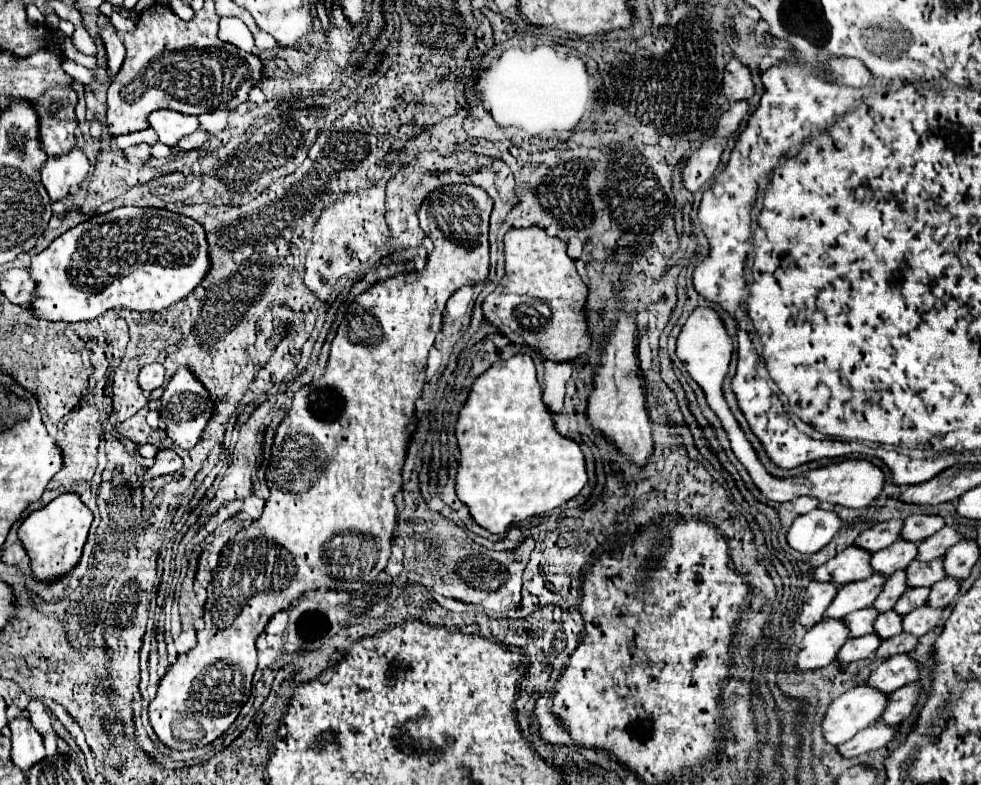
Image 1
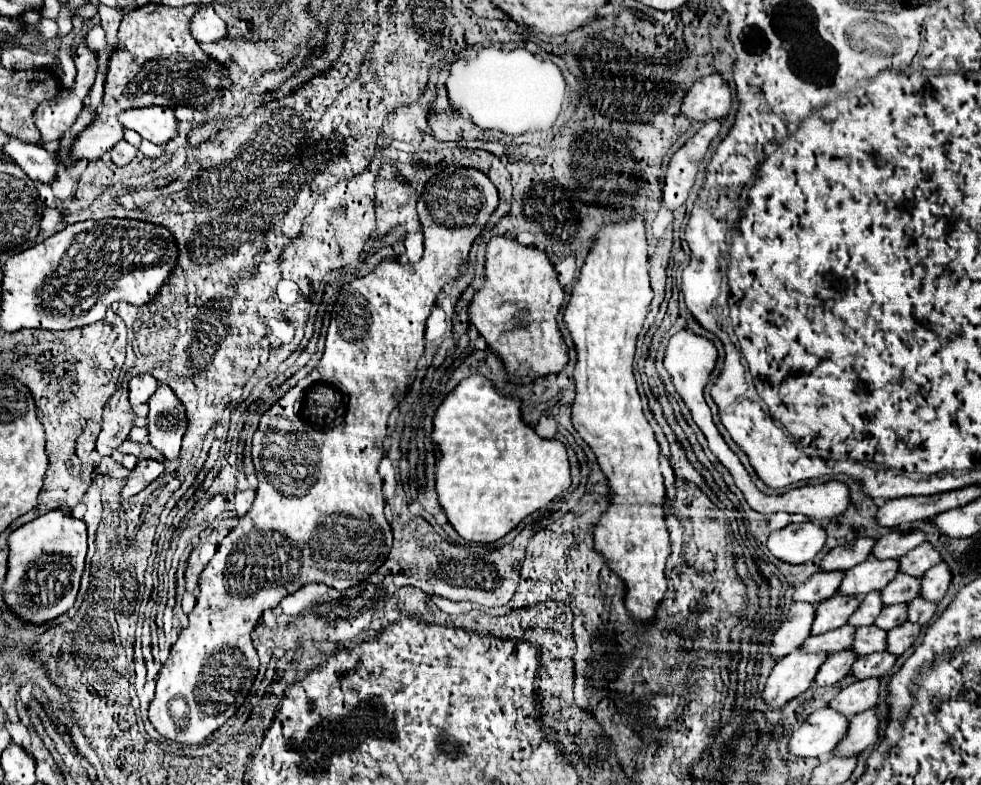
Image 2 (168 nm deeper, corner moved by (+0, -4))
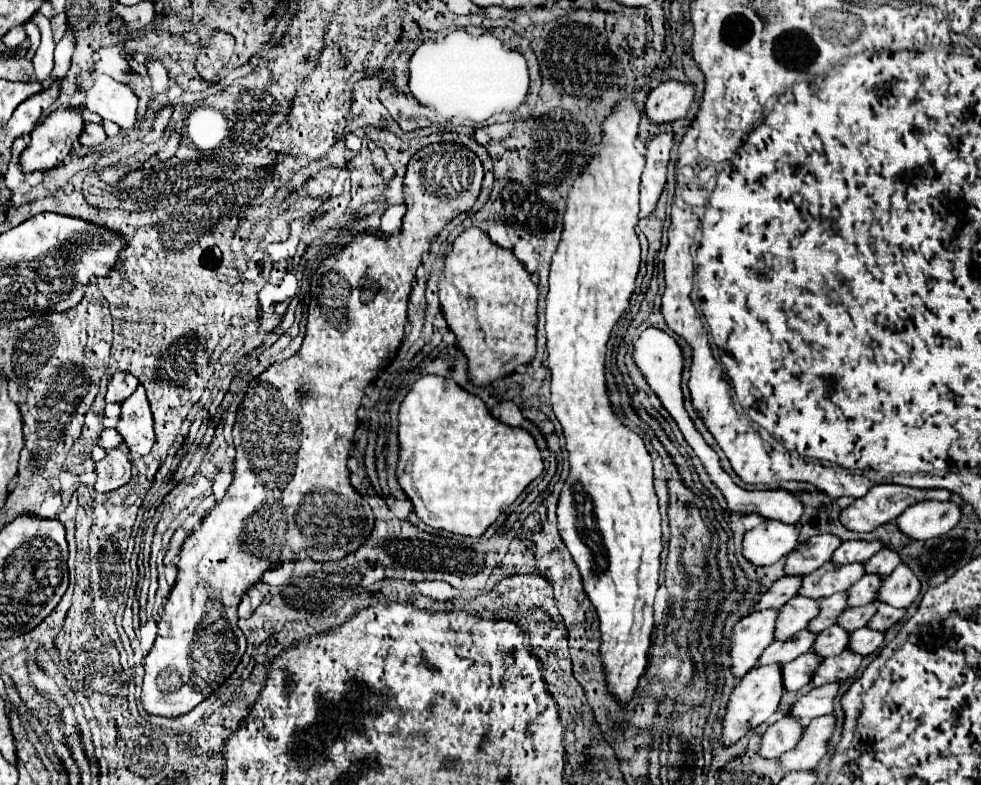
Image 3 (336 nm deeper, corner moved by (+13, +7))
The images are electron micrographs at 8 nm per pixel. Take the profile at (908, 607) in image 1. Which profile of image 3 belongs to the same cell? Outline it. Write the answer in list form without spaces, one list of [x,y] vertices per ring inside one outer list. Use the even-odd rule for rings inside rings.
[[[867,603],[855,609],[845,609],[839,617],[837,617],[837,625],[843,627],[845,631],[857,631],[861,627],[865,627],[865,623],[871,619],[873,611],[877,611],[875,603]]]

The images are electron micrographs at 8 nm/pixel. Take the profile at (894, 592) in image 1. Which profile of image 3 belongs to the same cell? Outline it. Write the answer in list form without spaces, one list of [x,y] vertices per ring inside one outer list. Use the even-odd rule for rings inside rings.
[[[837,593],[837,595],[831,595],[829,599],[821,599],[821,603],[819,603],[819,615],[809,621],[807,629],[811,633],[821,633],[825,627],[835,625],[837,615],[841,615],[843,609],[847,609],[845,607],[845,593]]]

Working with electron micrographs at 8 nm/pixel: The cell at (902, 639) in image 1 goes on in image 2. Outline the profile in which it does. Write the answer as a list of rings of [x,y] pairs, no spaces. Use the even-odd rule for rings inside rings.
[[[878,652],[878,654],[868,654],[868,656],[860,656],[854,666],[852,666],[852,674],[858,680],[864,678],[878,678],[878,676],[886,676],[892,666],[896,664],[896,656],[890,652]]]

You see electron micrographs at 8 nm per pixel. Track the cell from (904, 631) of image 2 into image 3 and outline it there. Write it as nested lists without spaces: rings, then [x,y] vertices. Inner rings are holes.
[[[867,627],[857,629],[849,635],[849,643],[847,643],[847,651],[857,653],[857,655],[871,655],[885,639],[885,633],[877,633],[877,631],[869,631]]]

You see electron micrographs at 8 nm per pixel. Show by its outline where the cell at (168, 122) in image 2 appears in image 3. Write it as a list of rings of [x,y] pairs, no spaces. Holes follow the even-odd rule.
[[[83,71],[77,75],[77,91],[85,93],[83,105],[91,111],[97,113],[101,119],[117,123],[121,129],[133,129],[137,123],[137,97],[125,83],[117,83],[109,75],[99,75],[99,73],[89,73]]]

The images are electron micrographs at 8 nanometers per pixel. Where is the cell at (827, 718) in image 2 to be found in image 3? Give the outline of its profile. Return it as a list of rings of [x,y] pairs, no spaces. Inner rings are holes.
[[[783,717],[781,721],[773,723],[761,737],[759,755],[765,759],[777,759],[785,751],[793,749],[799,743],[799,737],[803,733],[803,723],[797,723],[797,719]]]

